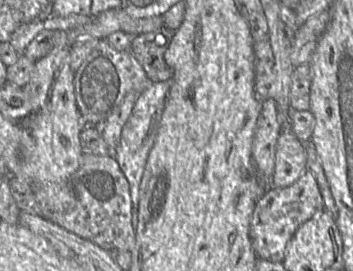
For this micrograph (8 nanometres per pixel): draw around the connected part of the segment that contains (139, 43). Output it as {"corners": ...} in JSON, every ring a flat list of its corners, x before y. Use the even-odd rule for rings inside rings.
{"corners":[[163,27,132,36,128,51,143,67,150,82,163,82,173,77,173,69,164,60,173,35,173,30]]}

